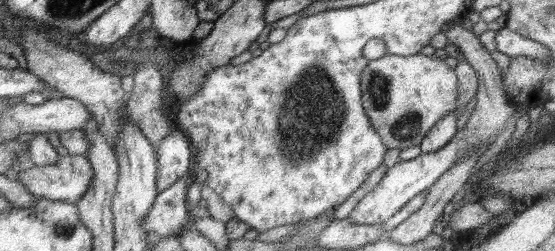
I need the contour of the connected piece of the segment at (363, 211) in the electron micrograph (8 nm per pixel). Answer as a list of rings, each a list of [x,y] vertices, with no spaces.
[[[451,26],[444,30],[448,43],[457,46],[465,56],[466,61],[471,64],[478,77],[478,89],[475,94],[477,104],[467,121],[465,128],[455,133],[443,148],[439,150],[421,153],[414,159],[402,161],[388,168],[383,179],[370,192],[352,208],[348,218],[353,224],[375,225],[387,222],[396,212],[399,212],[412,198],[421,194],[429,188],[435,181],[438,181],[445,172],[451,170],[453,166],[463,155],[471,153],[483,154],[489,148],[489,138],[497,136],[506,127],[507,119],[516,112],[506,97],[503,84],[503,73],[495,61],[493,61],[489,52],[483,48],[480,38],[475,36],[469,29],[463,26]]]

